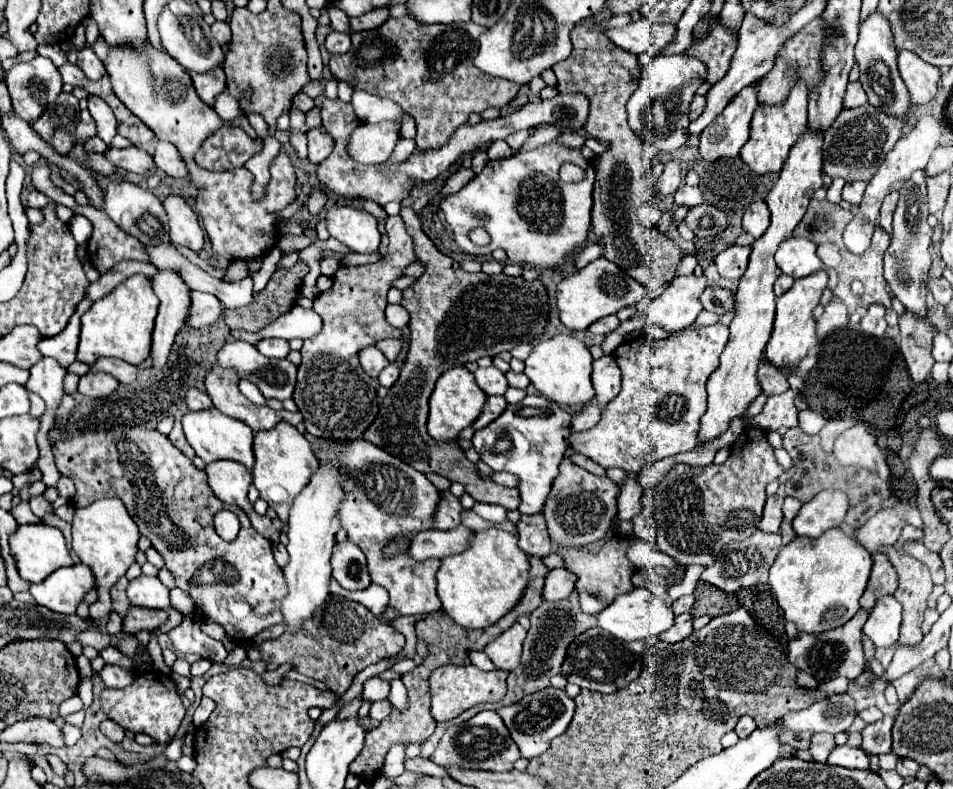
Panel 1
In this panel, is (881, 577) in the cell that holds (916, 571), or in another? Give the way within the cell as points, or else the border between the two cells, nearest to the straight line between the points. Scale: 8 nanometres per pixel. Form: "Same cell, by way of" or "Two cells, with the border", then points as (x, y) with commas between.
Two cells, with the border (881, 551), (887, 556), (887, 559), (892, 563), (892, 566), (894, 566), (894, 568), (897, 570), (899, 576), (898, 589), (894, 592), (894, 595)

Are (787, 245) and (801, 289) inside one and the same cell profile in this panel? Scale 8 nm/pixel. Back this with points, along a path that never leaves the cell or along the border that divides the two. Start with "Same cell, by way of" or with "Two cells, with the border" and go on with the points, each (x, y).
Two cells, with the border (795, 279), (811, 276), (814, 272), (819, 272), (820, 270), (824, 269)

